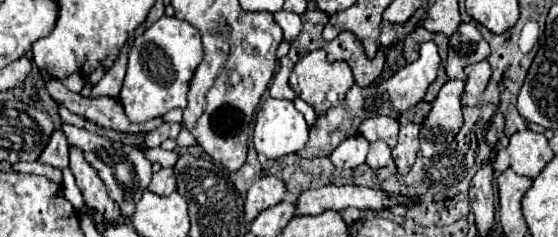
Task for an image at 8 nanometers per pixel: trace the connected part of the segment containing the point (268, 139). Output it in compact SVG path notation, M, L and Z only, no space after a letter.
M268 97L254 125L254 147L268 159L278 159L288 153L298 153L308 141L308 125L304 115L292 101Z

